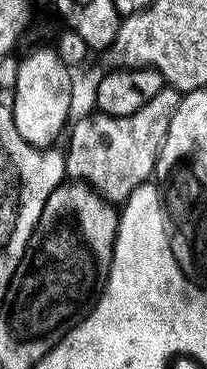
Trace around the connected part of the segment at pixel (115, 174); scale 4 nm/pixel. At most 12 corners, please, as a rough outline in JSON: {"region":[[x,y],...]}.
{"region":[[165,88],[145,108],[76,117],[66,177],[122,204],[154,175],[179,107]]}

